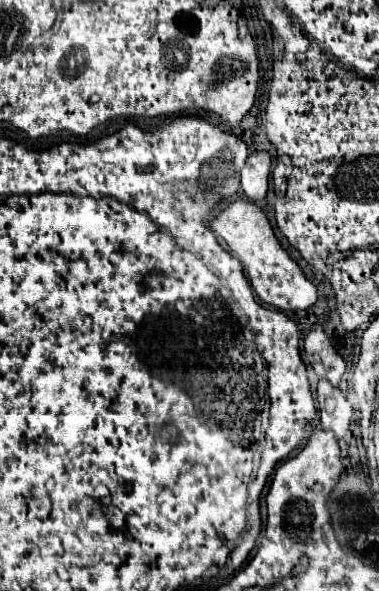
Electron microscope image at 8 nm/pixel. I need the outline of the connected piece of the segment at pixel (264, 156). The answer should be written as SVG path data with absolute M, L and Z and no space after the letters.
M268 152L250 154L246 166L240 172L242 190L250 202L264 200L268 190L268 174L270 174L270 154Z

